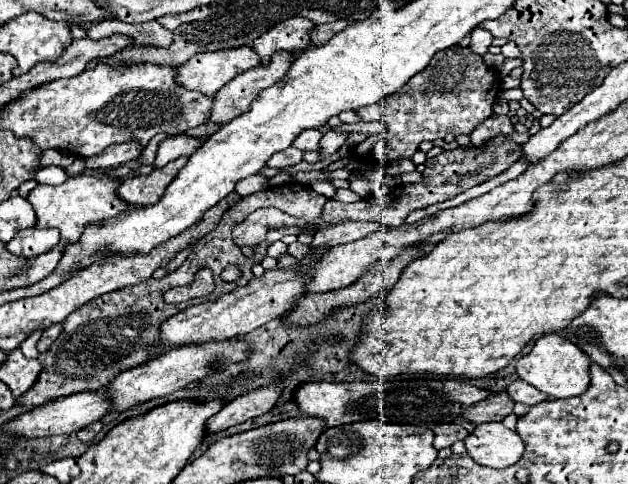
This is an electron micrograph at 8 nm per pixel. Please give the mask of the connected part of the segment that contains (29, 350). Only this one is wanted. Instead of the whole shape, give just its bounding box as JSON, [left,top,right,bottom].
[21,332,41,358]

